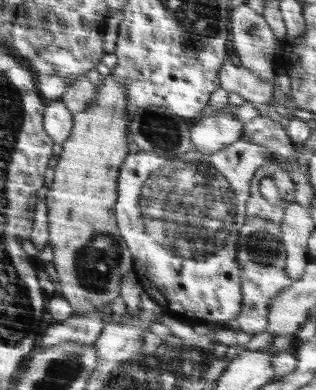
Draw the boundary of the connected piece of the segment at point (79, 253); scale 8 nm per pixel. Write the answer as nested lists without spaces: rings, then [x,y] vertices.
[[[113,74],[104,76],[94,100],[86,110],[73,116],[70,136],[62,143],[63,150],[52,169],[52,180],[44,200],[48,210],[49,239],[53,260],[61,284],[62,296],[77,314],[105,309],[120,297],[120,279],[132,269],[132,255],[120,234],[115,208],[118,195],[118,175],[127,155],[127,98],[126,87]]]

